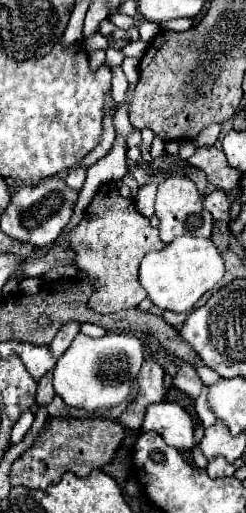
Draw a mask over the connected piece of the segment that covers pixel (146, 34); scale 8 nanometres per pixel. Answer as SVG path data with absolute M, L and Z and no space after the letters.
M144 21L138 30L140 38L146 43L150 43L152 39L160 32L159 25L150 21Z

